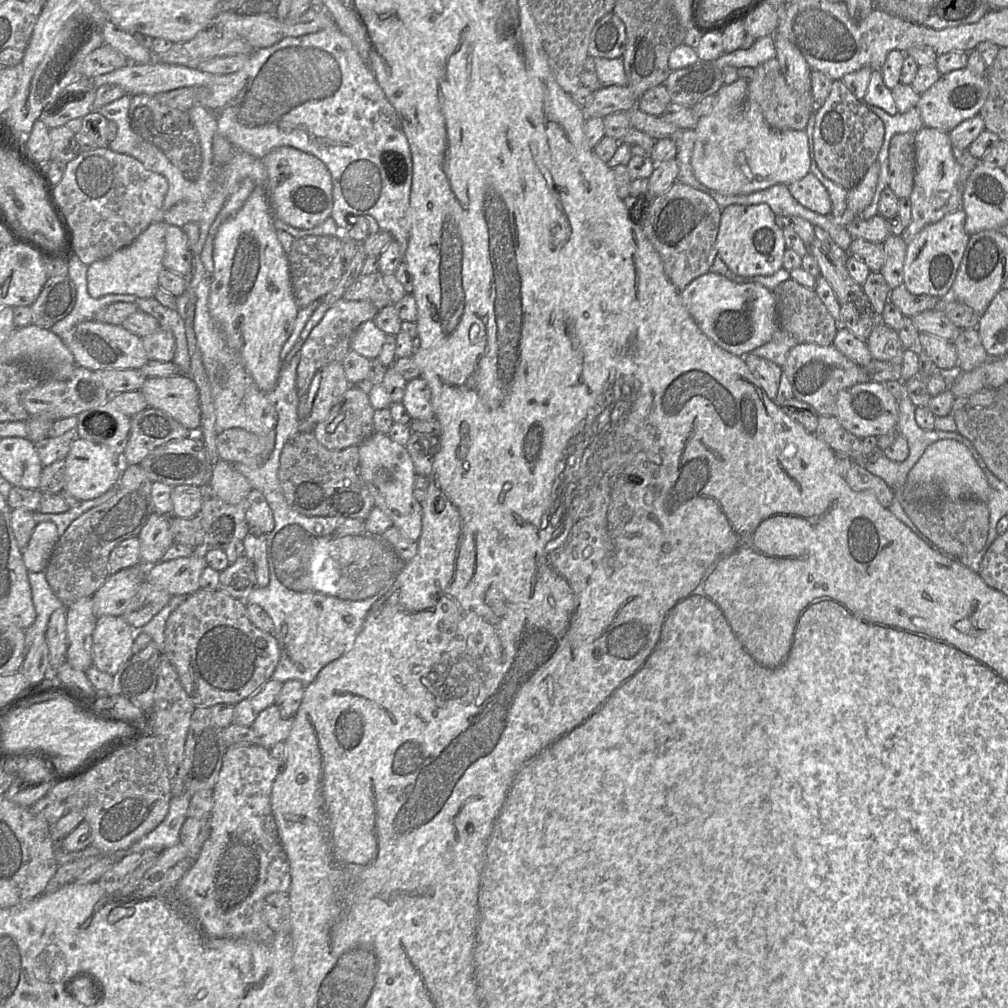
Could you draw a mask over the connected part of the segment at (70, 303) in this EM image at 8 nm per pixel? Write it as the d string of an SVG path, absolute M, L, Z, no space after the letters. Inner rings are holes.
M68 275L50 277L30 308L32 324L51 328L74 308L76 289Z

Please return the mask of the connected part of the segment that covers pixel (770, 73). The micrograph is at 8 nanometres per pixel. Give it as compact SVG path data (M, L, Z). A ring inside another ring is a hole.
M777 57L755 68L753 77L748 81L748 97L759 105L769 127L777 131L805 130L814 109L812 88L809 93L794 90L782 73Z

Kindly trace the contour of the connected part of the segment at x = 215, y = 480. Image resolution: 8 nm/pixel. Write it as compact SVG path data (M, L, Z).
M218 460L209 483L210 489L228 504L238 504L252 490L249 481L233 465L225 460Z

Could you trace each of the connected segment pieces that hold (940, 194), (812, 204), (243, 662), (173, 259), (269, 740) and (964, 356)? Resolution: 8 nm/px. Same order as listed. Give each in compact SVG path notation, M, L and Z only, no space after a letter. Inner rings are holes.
M923 127L915 134L915 174L910 196L912 220L902 233L906 244L927 225L941 220L945 215L962 208L963 183L961 169L953 155L949 133L932 127Z
M809 172L801 180L787 186L791 195L804 207L821 215L831 213L829 193L813 173Z
M200 588L169 615L162 648L175 668L179 680L195 707L210 707L215 704L236 704L249 698L265 682L271 679L280 659L280 649L275 637L255 626L250 620L246 603L221 590L209 591Z
M166 223L165 254L163 266L180 276L189 275L192 267L192 252L183 229Z
M276 704L259 712L250 726L256 735L256 744L270 749L274 744L285 741L290 733L292 718L283 719Z
M977 328L961 329L953 343L957 352L957 368L960 371L971 371L989 358Z

